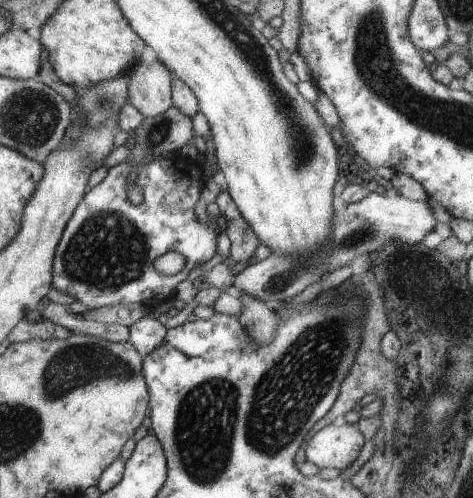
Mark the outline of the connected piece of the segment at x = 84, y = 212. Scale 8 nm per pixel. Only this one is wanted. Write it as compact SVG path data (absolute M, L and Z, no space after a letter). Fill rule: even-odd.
M169 155L139 166L136 170L138 176L133 180L143 192L143 201L138 206L128 198L130 171L128 164L120 163L108 169L102 182L88 189L74 214L68 219L55 250L51 285L74 296L76 301L82 302L89 309L172 299L175 297L176 286L187 278L190 270L208 262L217 252L216 240L221 233L214 217L209 216L210 224L203 224L194 213L194 207L206 183L204 171L196 160ZM170 251L180 252L185 263L180 272L167 277L156 272L152 263Z

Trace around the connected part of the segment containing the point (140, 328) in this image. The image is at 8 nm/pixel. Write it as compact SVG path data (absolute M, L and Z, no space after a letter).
M144 315L140 320L129 327L129 341L142 355L152 352L166 336L167 329L158 319Z

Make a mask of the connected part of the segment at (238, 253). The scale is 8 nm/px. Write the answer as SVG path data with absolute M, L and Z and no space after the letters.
M221 191L218 194L216 202L227 220L225 234L228 235L231 242L228 258L234 260L234 262L247 261L261 242L250 225L243 219L232 197L226 191Z

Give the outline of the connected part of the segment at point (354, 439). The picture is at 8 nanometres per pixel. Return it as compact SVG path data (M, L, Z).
M357 424L326 425L309 438L305 457L320 470L346 469L358 458L364 442L364 435Z

